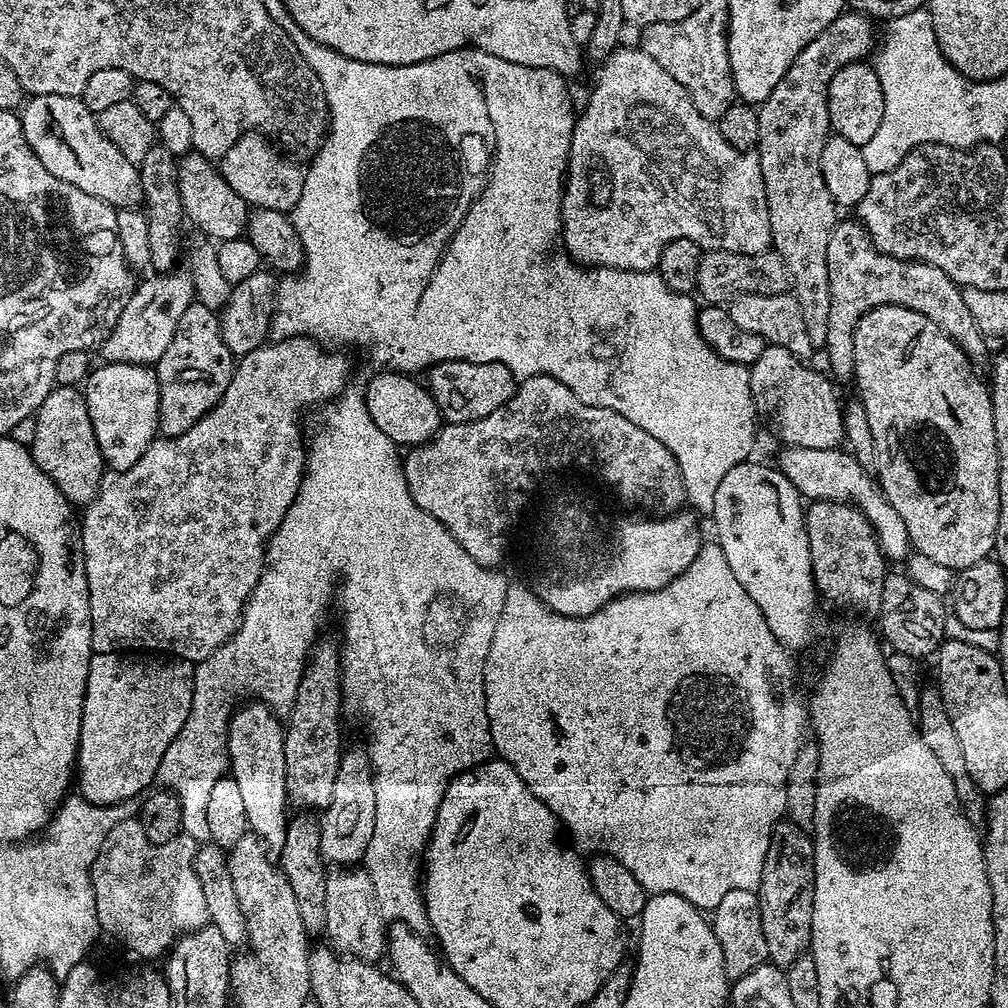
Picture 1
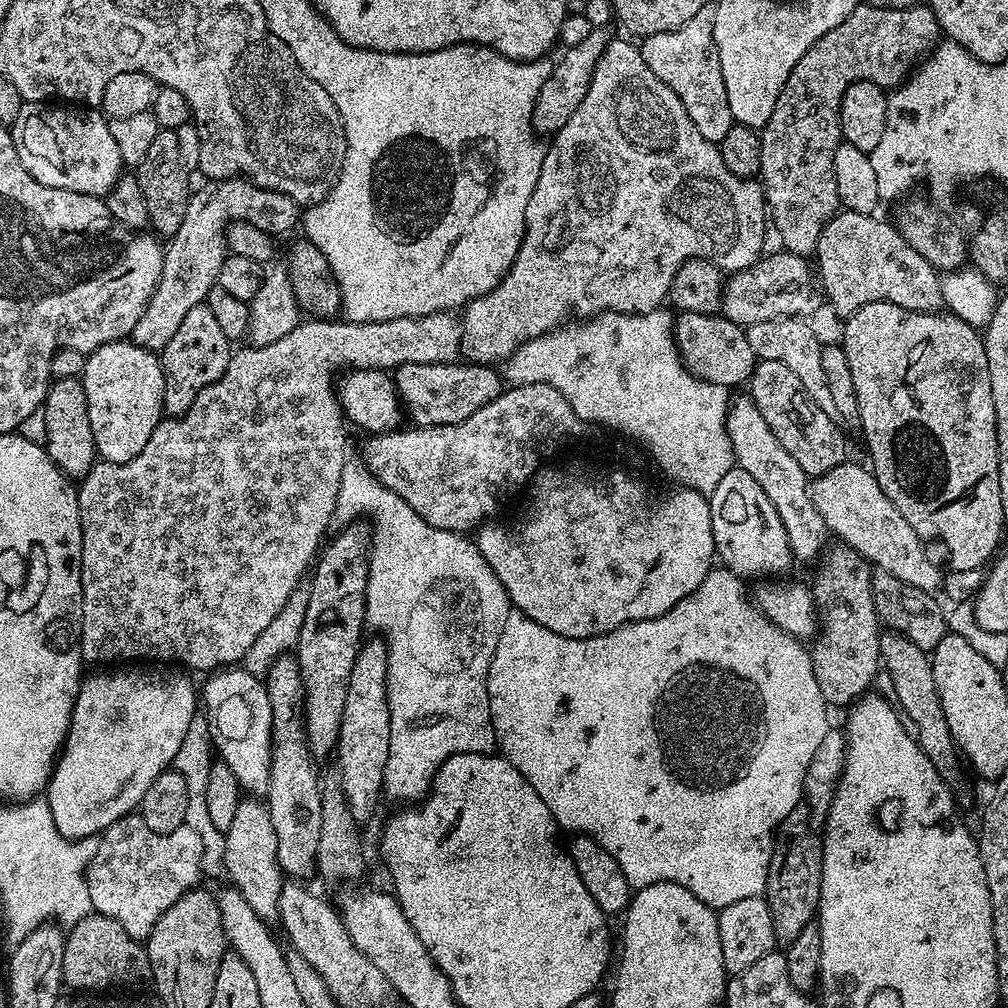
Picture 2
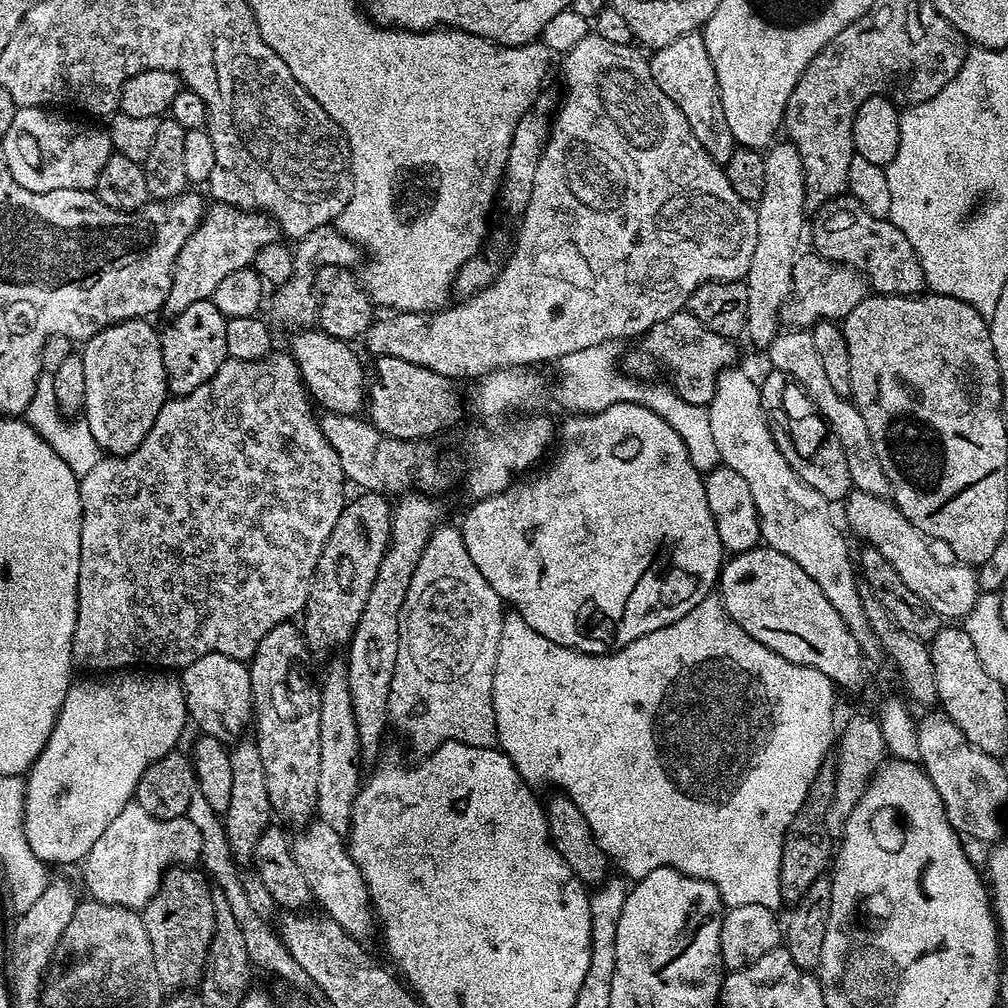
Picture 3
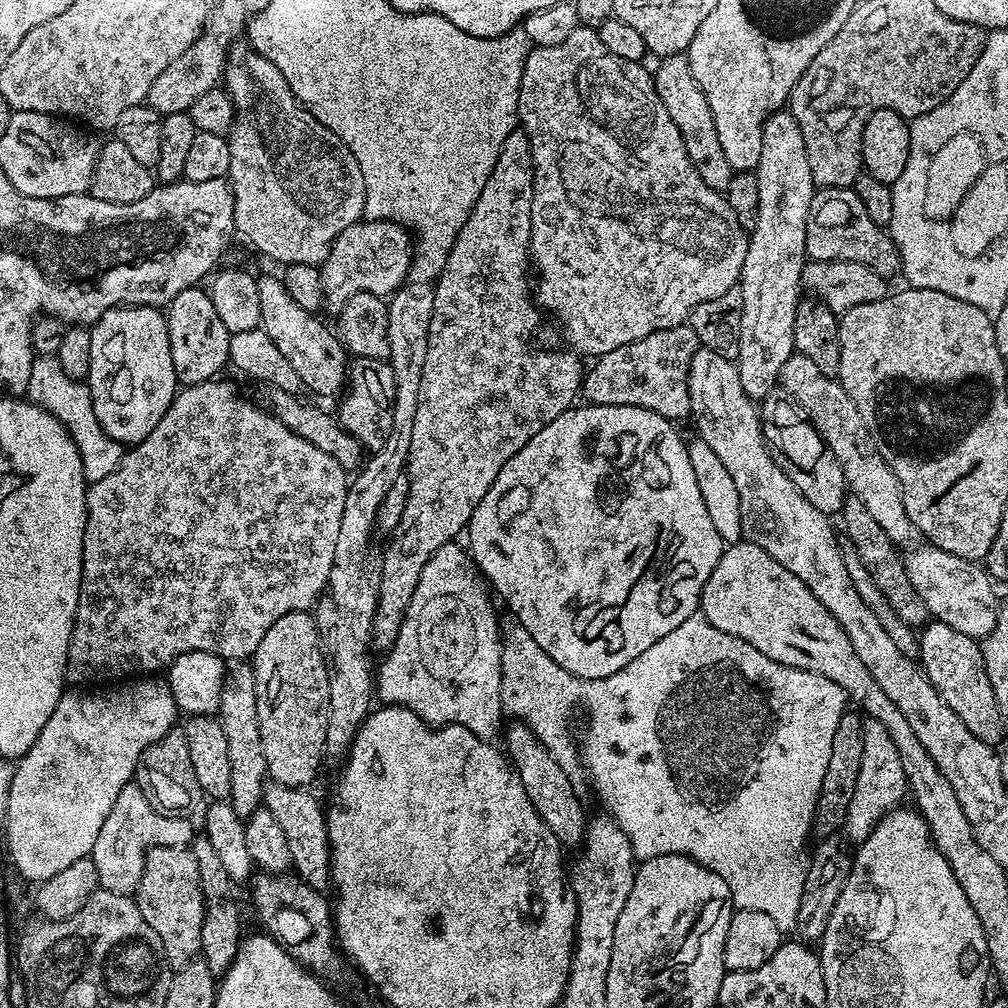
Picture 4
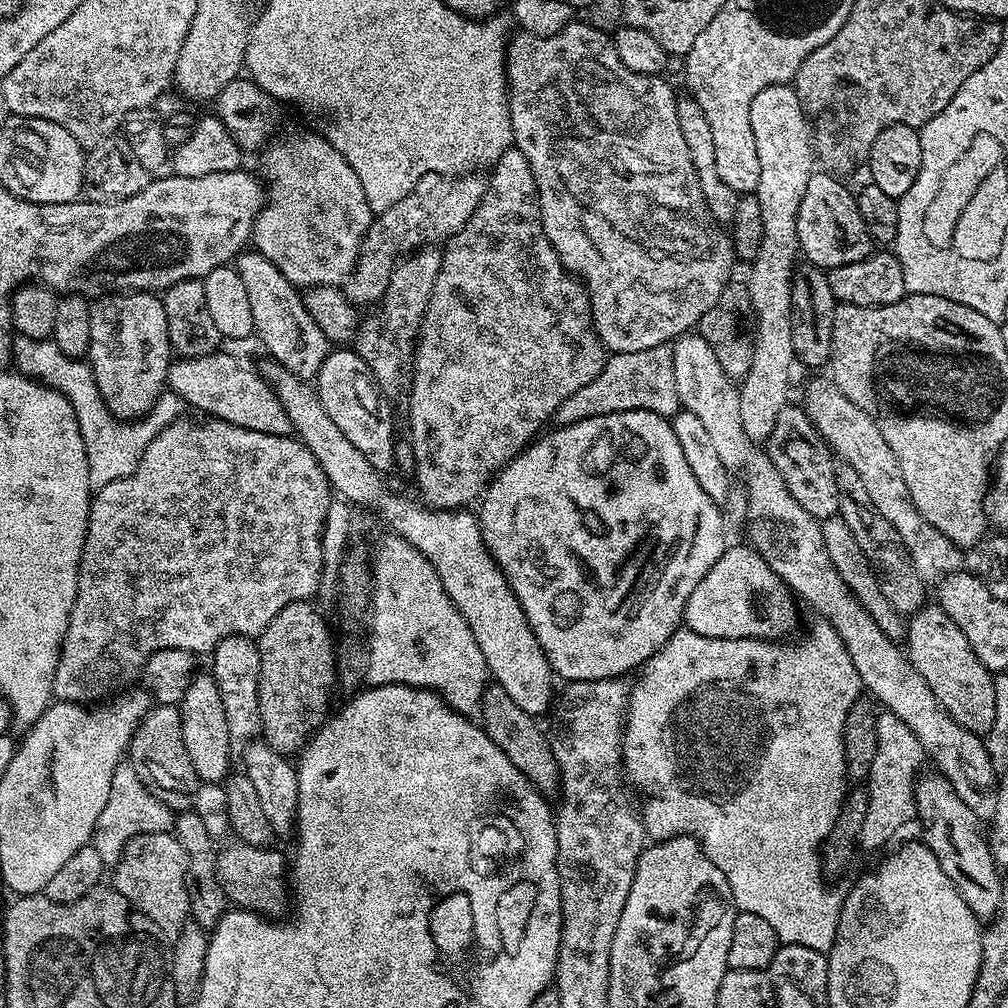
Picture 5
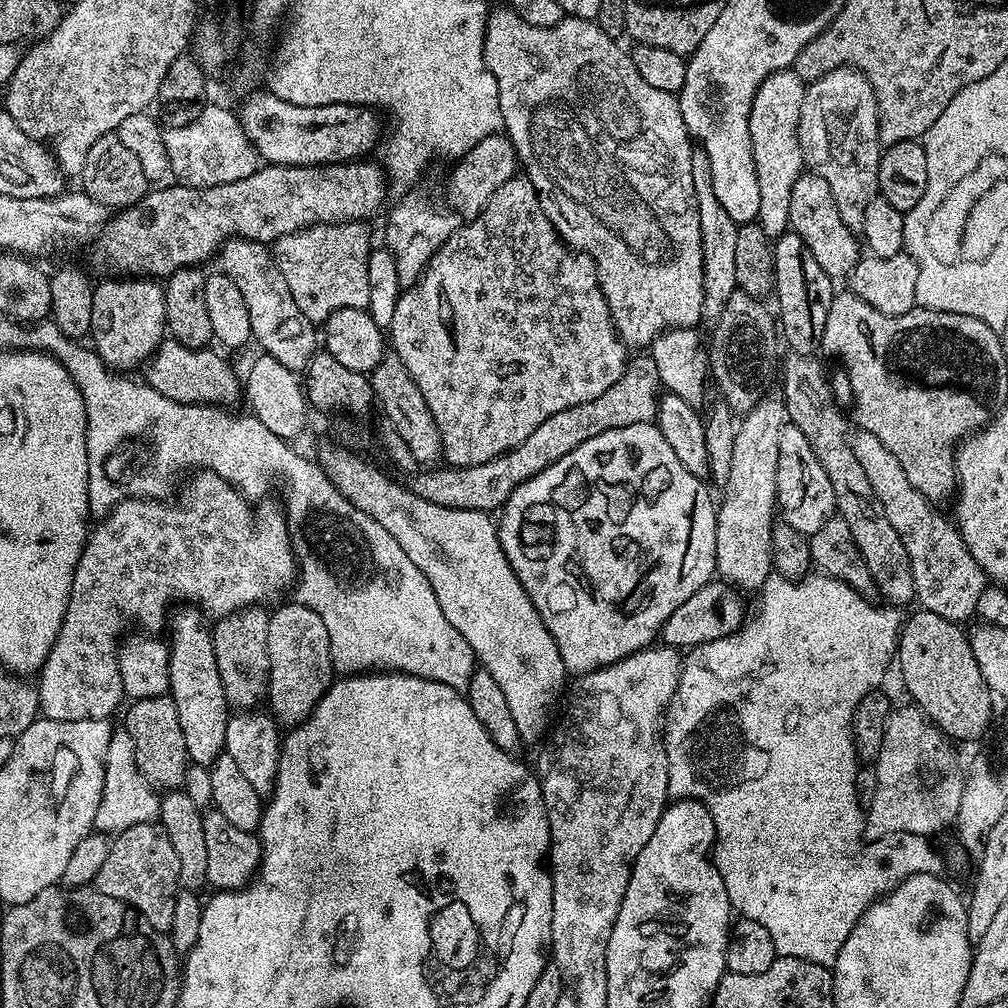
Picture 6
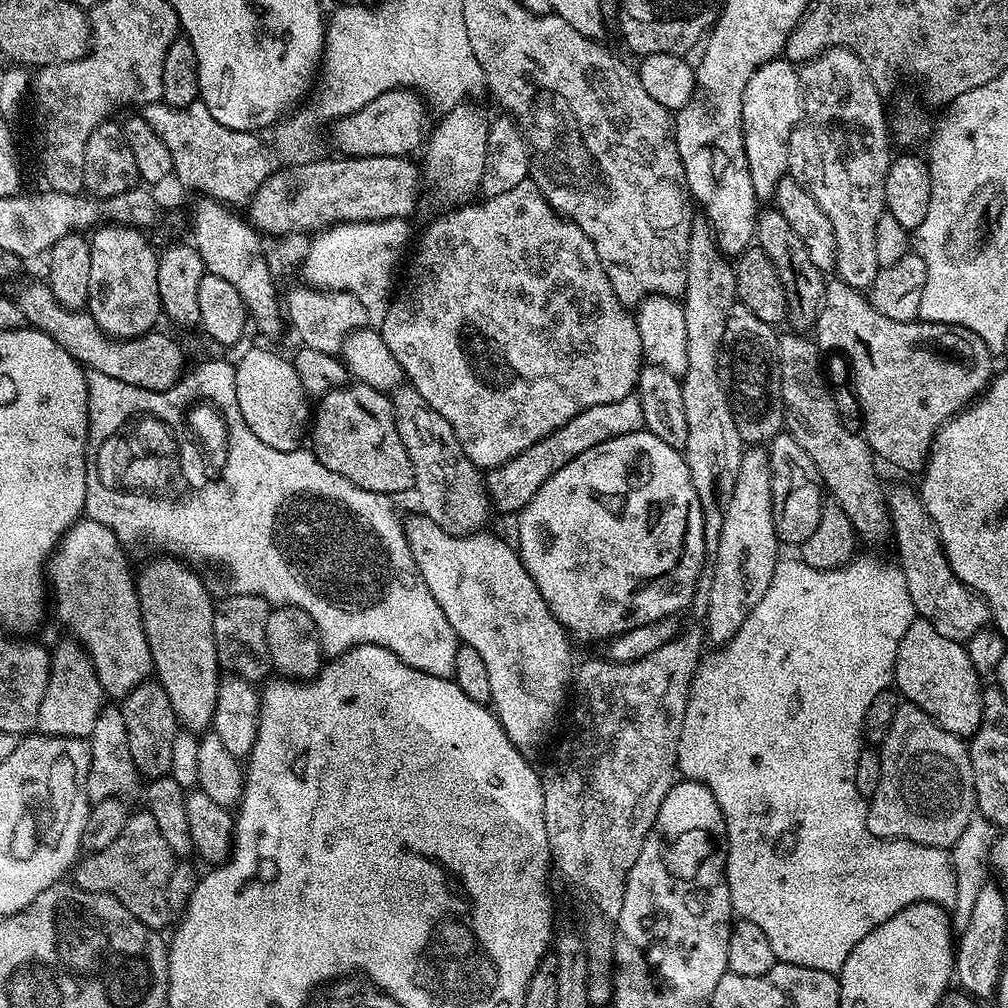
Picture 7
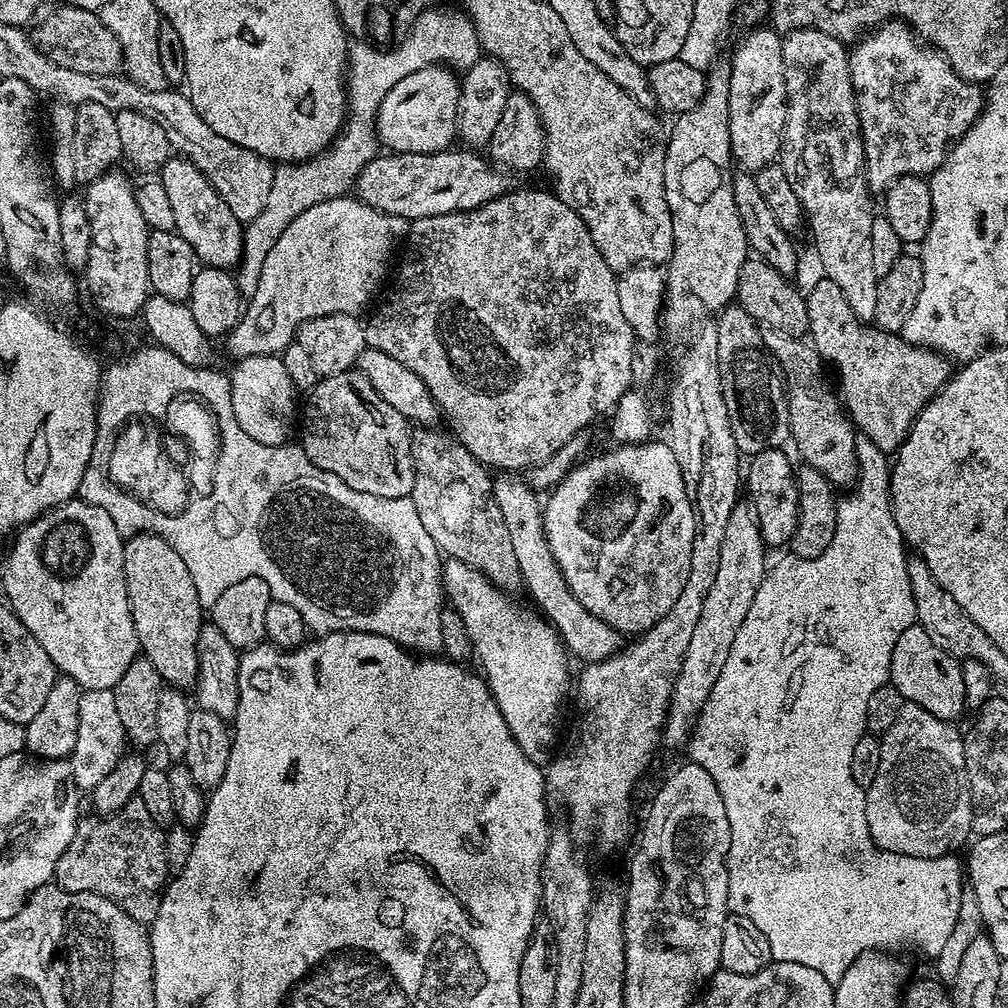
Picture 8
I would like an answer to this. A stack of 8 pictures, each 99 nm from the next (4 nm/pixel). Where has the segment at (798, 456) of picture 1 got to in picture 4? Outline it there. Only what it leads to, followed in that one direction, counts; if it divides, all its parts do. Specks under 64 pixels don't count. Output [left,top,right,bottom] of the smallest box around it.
[904,547,998,638]

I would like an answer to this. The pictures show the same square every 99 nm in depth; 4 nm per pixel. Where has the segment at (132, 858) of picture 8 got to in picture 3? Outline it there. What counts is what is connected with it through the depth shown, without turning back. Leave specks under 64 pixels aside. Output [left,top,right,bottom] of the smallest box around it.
[142,866,214,990]

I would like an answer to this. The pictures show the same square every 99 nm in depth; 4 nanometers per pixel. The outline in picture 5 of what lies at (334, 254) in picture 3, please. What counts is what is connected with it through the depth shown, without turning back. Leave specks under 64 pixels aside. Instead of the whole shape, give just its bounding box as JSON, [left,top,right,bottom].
[342,172,488,306]

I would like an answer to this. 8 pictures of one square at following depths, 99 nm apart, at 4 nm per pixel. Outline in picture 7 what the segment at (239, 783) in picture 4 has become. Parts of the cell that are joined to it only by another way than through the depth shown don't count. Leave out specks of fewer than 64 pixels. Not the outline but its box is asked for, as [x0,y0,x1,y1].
[214,594,272,682]

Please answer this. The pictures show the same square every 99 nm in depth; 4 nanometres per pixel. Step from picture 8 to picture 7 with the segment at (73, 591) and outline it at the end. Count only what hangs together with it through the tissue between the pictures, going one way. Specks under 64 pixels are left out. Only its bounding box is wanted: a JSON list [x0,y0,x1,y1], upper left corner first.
[46,518,154,698]

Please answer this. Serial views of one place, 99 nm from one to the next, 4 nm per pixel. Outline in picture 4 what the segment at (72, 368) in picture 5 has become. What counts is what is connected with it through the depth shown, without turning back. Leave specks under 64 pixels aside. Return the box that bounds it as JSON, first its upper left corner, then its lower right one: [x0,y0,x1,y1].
[26,355,122,484]

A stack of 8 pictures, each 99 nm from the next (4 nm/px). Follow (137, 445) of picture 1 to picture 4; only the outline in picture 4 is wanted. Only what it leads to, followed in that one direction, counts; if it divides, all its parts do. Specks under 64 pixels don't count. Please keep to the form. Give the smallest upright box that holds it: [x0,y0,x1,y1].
[86,304,178,446]

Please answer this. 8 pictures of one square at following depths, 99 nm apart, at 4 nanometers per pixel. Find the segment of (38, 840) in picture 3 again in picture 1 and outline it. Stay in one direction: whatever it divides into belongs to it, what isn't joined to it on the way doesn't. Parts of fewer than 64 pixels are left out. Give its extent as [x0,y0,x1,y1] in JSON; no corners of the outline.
[74,652,195,804]

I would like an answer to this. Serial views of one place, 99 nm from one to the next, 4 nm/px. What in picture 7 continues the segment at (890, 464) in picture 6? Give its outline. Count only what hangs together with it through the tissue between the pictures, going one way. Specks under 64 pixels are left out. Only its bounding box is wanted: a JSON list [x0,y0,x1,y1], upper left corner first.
[886,488,989,642]

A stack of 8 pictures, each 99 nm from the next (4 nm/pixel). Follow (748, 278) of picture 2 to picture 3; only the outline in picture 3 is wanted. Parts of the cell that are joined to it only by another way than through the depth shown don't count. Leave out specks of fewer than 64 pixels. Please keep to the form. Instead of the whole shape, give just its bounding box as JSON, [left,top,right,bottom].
[779,250,870,330]

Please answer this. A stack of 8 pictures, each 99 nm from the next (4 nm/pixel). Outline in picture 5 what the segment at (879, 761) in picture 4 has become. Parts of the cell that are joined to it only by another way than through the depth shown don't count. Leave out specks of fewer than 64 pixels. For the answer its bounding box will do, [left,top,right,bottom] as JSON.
[858,711,926,852]

